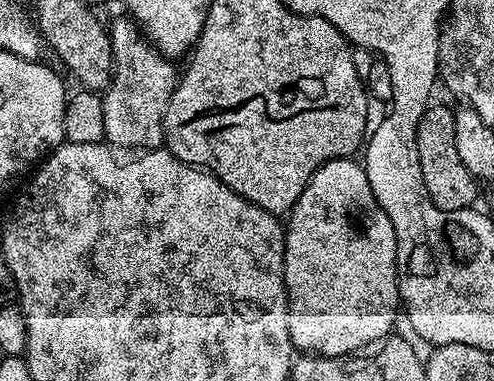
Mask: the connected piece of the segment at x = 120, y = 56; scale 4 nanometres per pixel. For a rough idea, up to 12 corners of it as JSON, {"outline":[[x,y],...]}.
{"outline":[[129,18],[108,28],[105,143],[163,147],[180,79]]}

